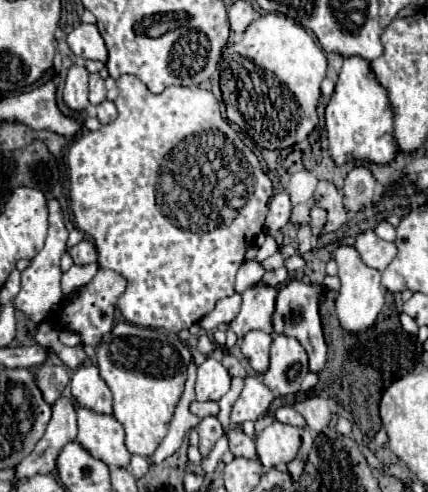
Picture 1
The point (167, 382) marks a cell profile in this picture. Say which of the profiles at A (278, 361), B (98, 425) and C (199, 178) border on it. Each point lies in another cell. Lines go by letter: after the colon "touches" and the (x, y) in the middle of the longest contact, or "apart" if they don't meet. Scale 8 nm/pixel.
A: apart
B: touches (124, 433)
C: touches (149, 327)

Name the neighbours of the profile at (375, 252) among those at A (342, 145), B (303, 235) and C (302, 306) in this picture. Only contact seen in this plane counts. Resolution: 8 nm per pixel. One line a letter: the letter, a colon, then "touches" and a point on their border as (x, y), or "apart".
A: apart
B: apart
C: apart

